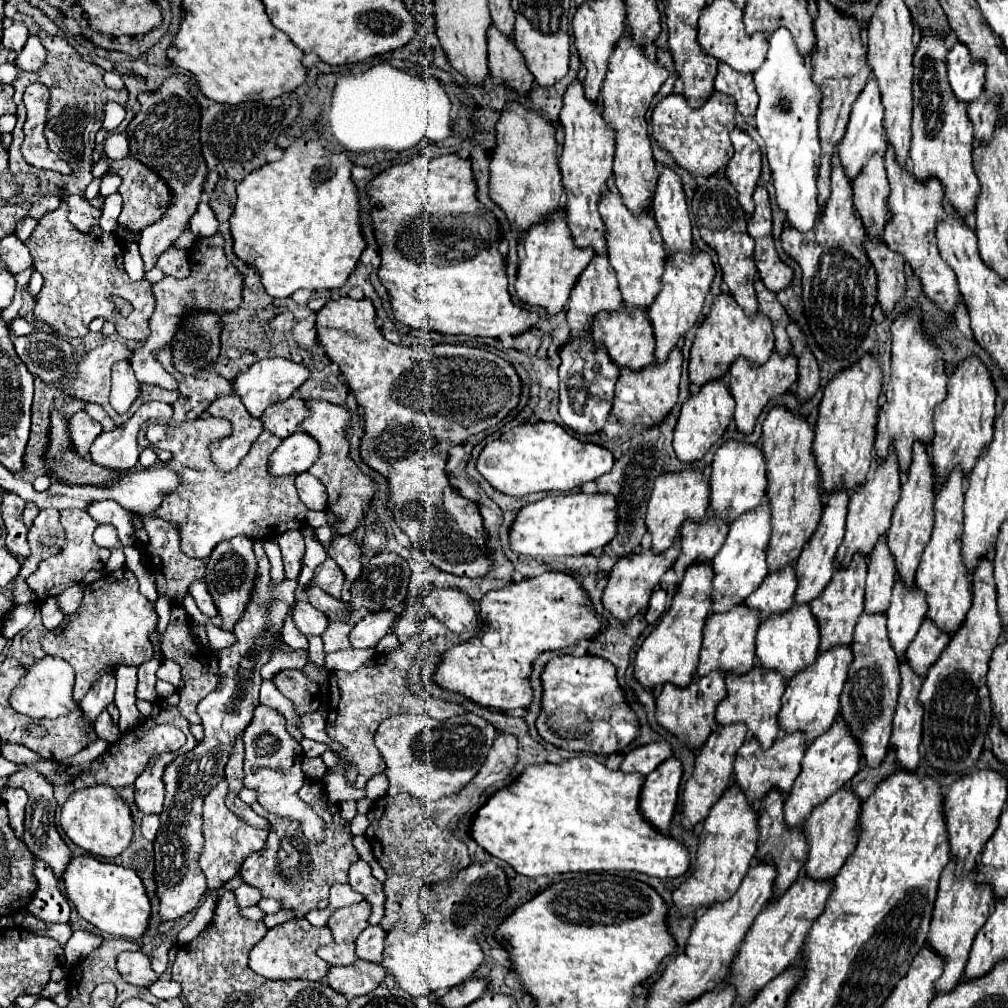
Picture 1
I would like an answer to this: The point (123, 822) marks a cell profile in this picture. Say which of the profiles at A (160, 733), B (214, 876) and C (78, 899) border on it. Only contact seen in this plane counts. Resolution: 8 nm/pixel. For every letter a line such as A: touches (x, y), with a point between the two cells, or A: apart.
A: touches (108, 786)
B: apart
C: touches (93, 855)

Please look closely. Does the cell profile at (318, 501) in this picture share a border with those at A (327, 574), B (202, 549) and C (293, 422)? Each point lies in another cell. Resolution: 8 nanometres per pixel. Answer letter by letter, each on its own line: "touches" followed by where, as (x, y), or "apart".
A: apart
B: touches (299, 496)
C: apart

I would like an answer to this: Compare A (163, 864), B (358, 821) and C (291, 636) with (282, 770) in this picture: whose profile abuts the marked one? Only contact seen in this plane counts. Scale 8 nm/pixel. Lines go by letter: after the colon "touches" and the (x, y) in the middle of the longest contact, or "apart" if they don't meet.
A: touches (251, 720)
B: apart
C: apart

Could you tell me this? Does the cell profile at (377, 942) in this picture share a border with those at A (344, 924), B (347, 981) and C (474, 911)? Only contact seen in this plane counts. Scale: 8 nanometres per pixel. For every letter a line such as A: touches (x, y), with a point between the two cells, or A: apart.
A: touches (356, 940)
B: touches (369, 960)
C: touches (383, 947)

